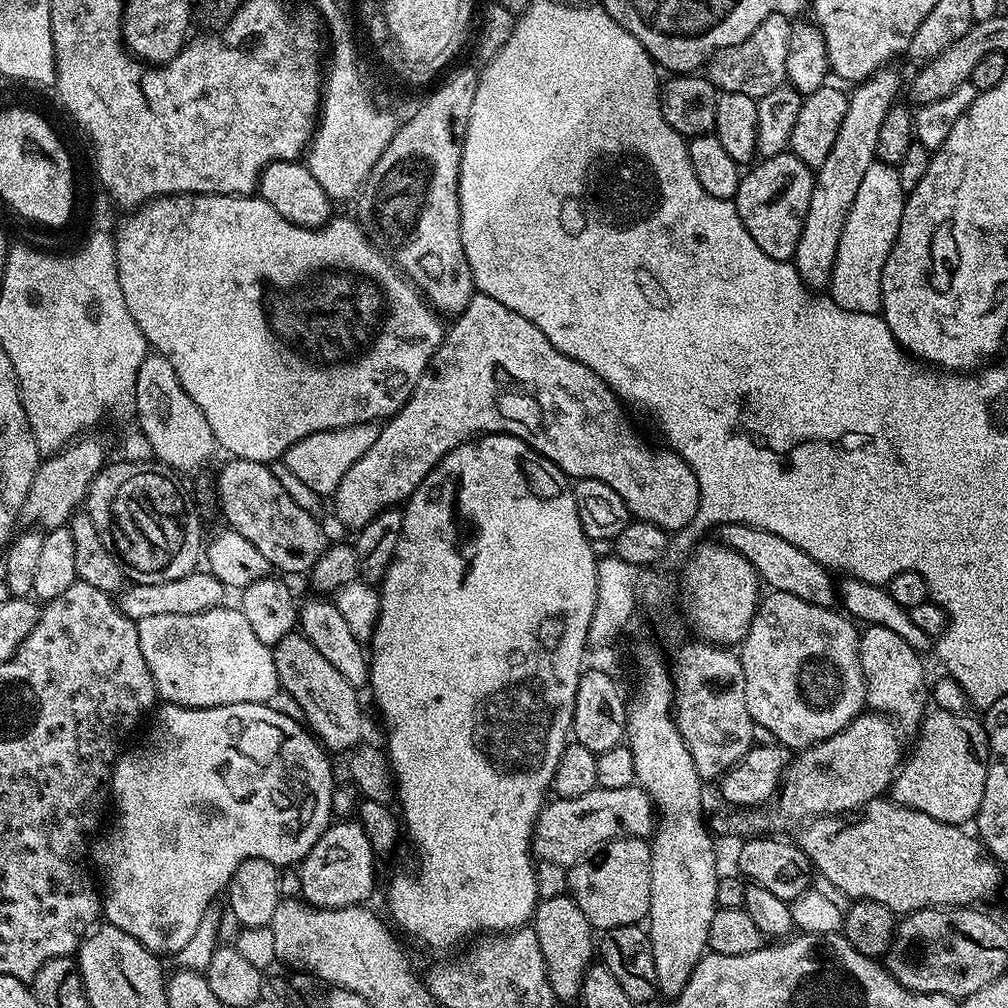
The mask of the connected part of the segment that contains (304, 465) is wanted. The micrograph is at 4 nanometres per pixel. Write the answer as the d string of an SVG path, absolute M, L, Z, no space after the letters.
M373 422L315 432L287 448L282 461L294 472L299 481L310 486L310 489L323 498L328 498L336 493L342 478L346 478L346 470L350 470L350 466L354 466L354 462L358 462L358 458L362 458L362 454L366 454L370 446L374 446L374 438L378 438L380 429L381 425Z

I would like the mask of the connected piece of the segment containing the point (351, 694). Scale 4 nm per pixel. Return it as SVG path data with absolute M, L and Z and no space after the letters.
M295 631L282 638L282 642L272 648L272 657L278 670L281 689L296 699L301 712L299 715L325 749L344 754L365 739L364 712L356 697L357 689L342 673L334 670L326 658L322 658L322 653L303 634Z

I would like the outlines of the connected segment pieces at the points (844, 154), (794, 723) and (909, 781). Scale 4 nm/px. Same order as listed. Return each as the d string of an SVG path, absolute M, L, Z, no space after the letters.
M885 66L869 76L867 80L857 83L856 89L851 89L848 97L848 105L846 106L846 118L842 118L842 126L838 126L838 138L834 138L834 146L830 146L830 154L826 154L826 162L822 162L822 166L815 169L814 179L812 182L812 193L810 194L810 210L806 214L806 222L802 226L802 238L798 238L798 250L794 257L794 263L796 265L796 272L802 278L802 282L808 288L813 290L824 290L832 283L832 271L834 270L834 262L836 261L836 255L838 254L838 242L842 238L842 230L846 226L846 218L850 214L850 206L854 206L854 194L858 194L858 185L862 183L862 178L866 175L866 170L870 170L870 166L877 163L876 159L876 147L878 146L878 130L882 127L882 118L886 118L886 114L892 108L893 104L897 103L899 92L902 92L902 84L900 88L900 76L896 72L891 72L891 67Z
M769 591L761 599L756 617L752 619L748 632L739 645L746 710L750 710L752 723L768 727L774 733L776 741L785 749L803 750L822 742L838 734L838 730L842 730L854 717L865 711L860 632L847 615L834 611L831 607L812 605L802 598L796 598L794 594Z
M933 707L925 711L920 721L916 740L916 749L912 757L901 763L890 789L891 799L897 804L905 804L907 808L918 810L922 814L930 814L930 818L938 818L938 822L959 824L961 826L975 821L978 810L982 806L982 794L986 790L986 774L988 773L988 735L984 729L983 719L967 716L967 711L951 712Z

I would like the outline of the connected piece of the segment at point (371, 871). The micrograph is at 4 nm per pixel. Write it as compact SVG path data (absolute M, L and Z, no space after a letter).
M344 820L341 824L329 823L298 865L300 892L314 908L345 908L354 904L363 905L364 900L376 888L377 853L372 850L370 838L359 822Z

